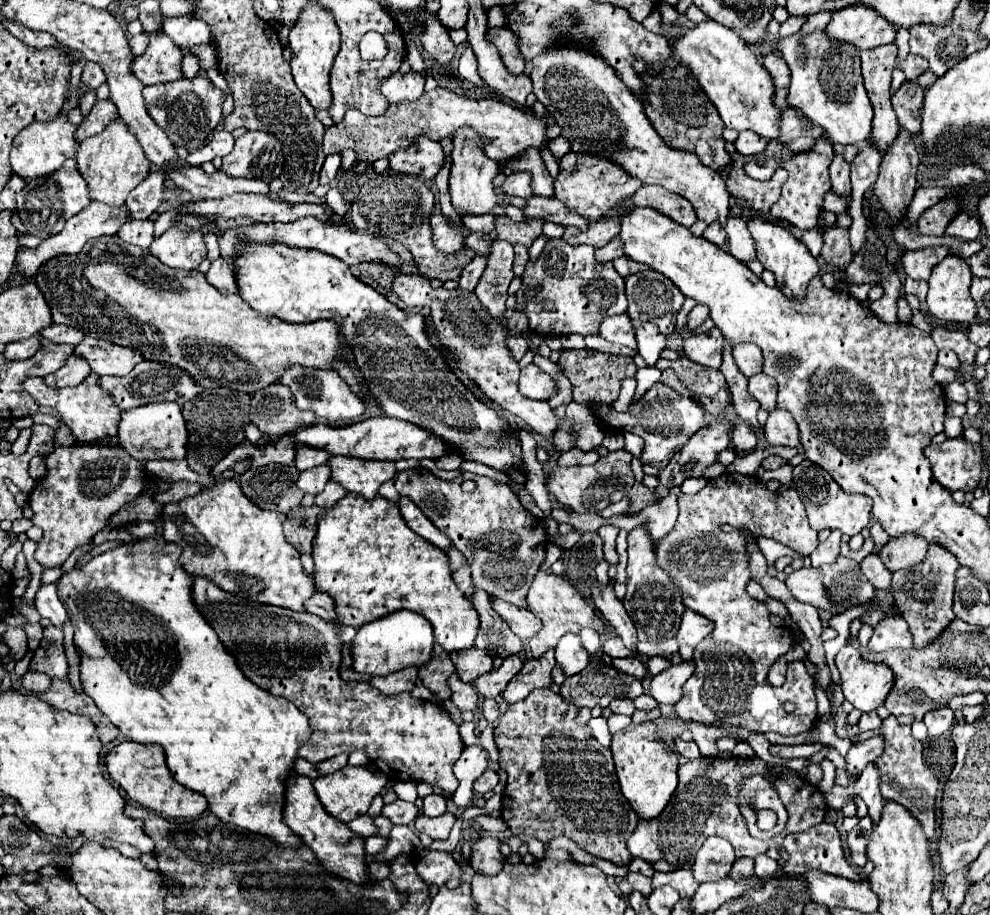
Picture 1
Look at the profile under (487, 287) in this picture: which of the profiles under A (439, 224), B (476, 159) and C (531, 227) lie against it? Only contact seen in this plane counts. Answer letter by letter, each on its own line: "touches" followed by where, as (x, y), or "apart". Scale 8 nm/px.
A: apart
B: apart
C: touches (505, 240)

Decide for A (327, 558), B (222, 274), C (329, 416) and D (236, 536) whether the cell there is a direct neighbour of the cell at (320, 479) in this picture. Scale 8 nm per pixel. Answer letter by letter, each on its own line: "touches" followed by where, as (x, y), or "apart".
A: apart
B: apart
C: apart
D: apart

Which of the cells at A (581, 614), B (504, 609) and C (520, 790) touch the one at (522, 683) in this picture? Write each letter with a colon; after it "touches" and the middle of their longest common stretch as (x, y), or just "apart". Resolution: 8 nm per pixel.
A: touches (542, 655)
B: apart
C: touches (528, 694)

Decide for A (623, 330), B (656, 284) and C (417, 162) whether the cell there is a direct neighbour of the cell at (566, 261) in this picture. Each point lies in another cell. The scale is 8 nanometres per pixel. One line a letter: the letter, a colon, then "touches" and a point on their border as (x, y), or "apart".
A: touches (608, 316)
B: touches (625, 294)
C: apart

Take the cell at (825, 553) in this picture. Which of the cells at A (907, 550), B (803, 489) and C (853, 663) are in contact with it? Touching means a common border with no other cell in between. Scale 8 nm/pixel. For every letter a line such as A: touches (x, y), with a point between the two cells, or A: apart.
A: apart
B: touches (837, 530)
C: apart

